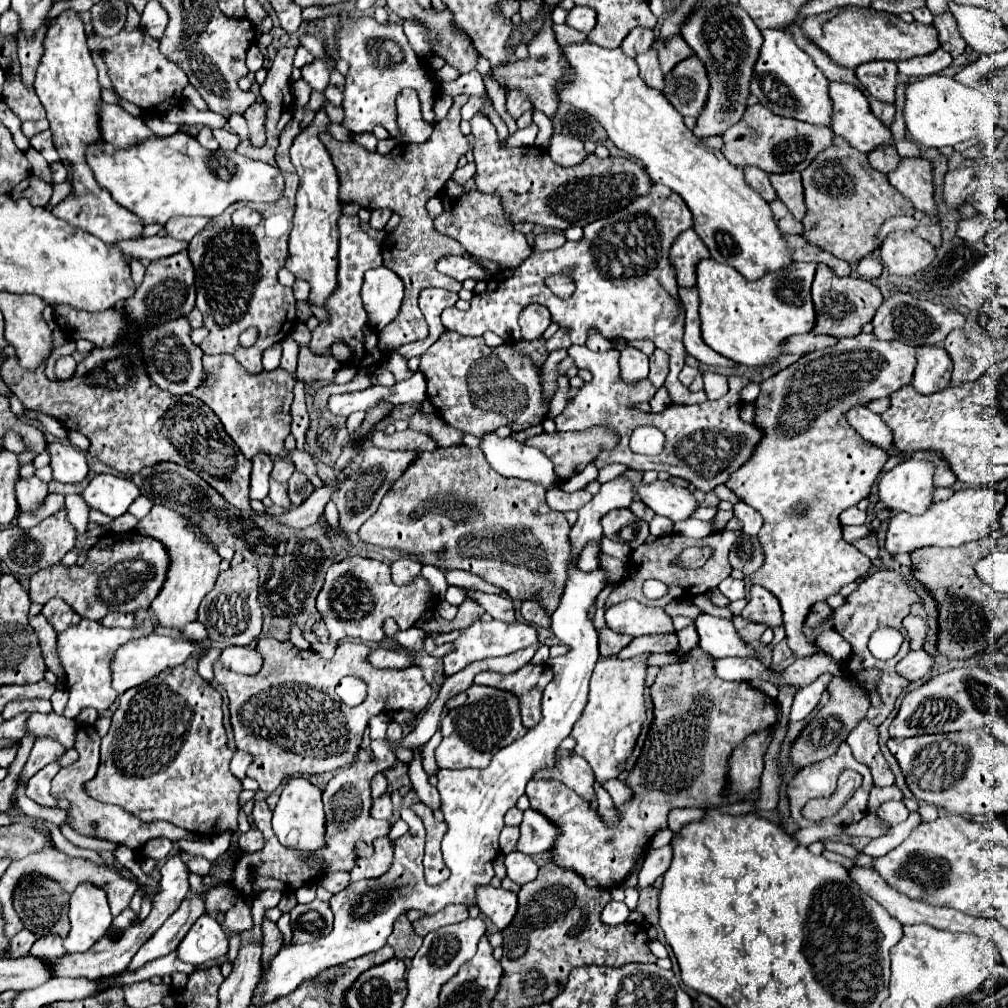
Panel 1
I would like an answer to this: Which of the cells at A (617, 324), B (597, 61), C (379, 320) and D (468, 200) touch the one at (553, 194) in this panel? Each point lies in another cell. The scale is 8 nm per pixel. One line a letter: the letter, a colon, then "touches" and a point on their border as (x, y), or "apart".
A: touches (621, 209)
B: touches (644, 168)
C: apart
D: touches (498, 197)

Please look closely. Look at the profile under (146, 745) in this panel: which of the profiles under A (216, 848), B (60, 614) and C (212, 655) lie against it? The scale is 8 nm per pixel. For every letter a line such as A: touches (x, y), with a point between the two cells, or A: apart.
A: touches (216, 834)
B: apart
C: touches (199, 674)

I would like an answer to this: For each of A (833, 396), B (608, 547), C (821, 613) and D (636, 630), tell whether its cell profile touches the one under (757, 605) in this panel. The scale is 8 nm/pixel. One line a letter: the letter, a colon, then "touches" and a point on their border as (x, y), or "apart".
A: touches (776, 599)
B: apart
C: apart
D: apart

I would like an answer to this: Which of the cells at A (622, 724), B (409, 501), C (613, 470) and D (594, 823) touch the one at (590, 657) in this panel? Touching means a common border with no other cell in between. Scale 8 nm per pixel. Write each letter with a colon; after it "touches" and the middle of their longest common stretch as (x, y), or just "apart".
A: touches (587, 696)
B: touches (566, 570)
C: touches (611, 479)
D: touches (526, 784)

